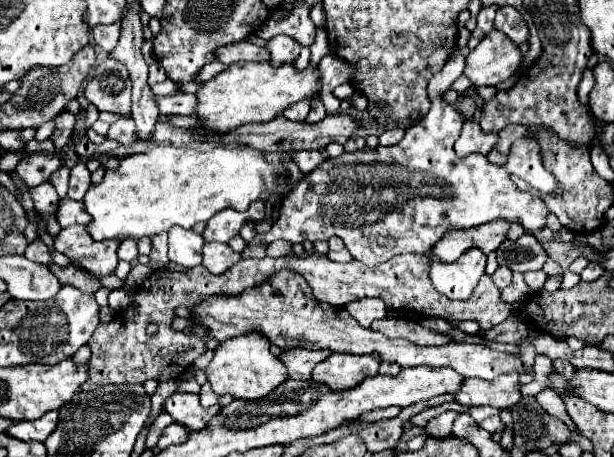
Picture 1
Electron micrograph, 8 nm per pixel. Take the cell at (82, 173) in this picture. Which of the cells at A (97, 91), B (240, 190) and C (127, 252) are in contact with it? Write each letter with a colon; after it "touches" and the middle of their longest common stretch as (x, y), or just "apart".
A: apart
B: touches (86, 192)
C: apart

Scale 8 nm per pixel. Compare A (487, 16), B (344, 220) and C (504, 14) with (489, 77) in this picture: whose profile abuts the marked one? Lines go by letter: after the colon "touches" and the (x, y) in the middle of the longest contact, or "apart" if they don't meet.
A: touches (486, 34)
B: touches (464, 65)
C: touches (506, 36)

